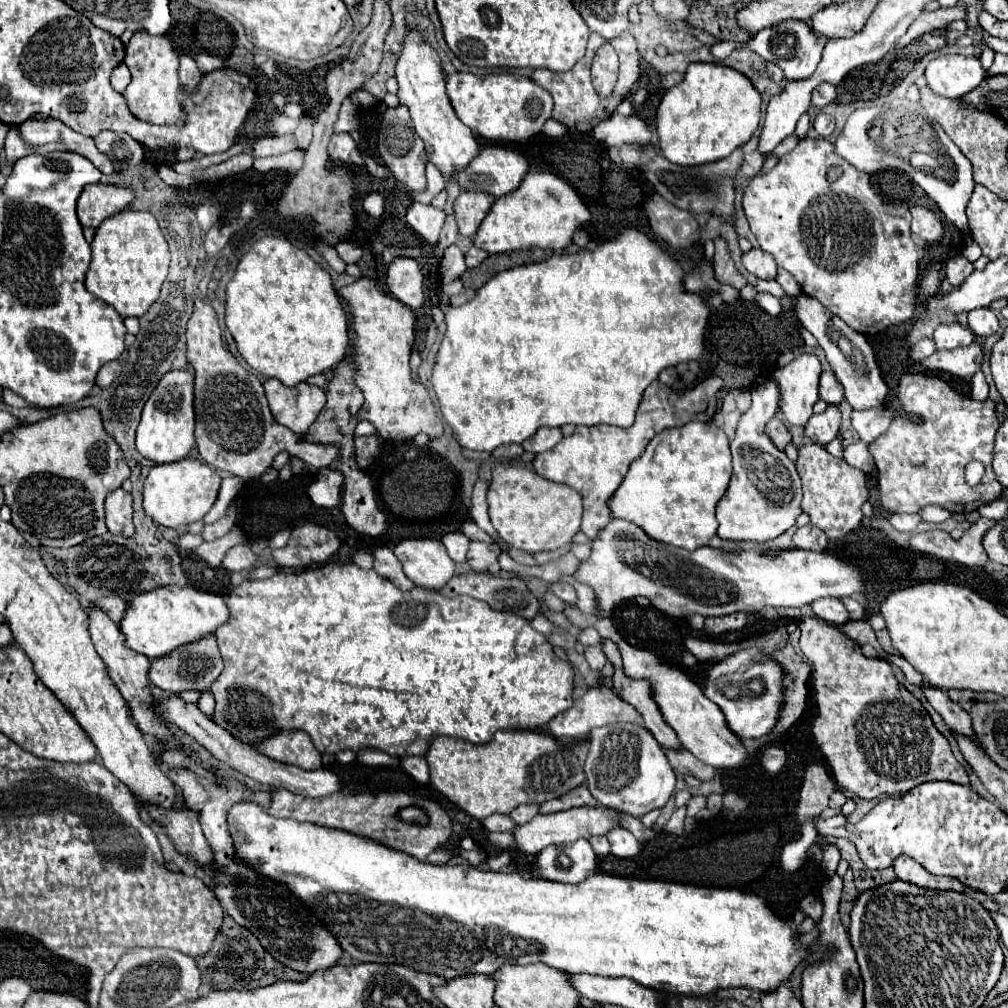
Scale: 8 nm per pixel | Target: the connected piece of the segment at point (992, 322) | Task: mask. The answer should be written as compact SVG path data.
M991 309L969 311L969 325L979 337L987 337L999 331L999 319Z

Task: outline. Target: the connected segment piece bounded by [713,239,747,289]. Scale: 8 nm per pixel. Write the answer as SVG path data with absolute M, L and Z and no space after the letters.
M717 239L715 241L715 257L713 257L713 267L715 267L715 273L717 273L717 279L721 283L727 283L735 289L743 289L747 285L747 279L735 269L731 257L729 257L729 251L727 251L727 245L725 241Z

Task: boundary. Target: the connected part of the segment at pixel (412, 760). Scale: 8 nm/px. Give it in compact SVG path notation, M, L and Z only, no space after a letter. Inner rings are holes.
M415 755L415 757L403 757L403 759L399 759L399 767L405 773L409 773L415 781L429 783L429 767L427 767L425 757L419 757L419 755Z

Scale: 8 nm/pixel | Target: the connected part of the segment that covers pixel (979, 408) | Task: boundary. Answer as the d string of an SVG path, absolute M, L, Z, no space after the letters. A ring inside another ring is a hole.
M925 373L903 375L899 381L897 399L903 405L905 417L893 419L887 433L877 437L869 445L869 451L875 459L877 473L879 473L881 503L887 511L891 511L891 513L919 513L927 505L939 505L951 513L969 513L969 511L979 509L983 503L999 499L999 495L1003 493L1003 487L995 479L995 473L991 469L993 439L999 429L999 421L995 417L995 403L991 399L987 399L985 403L979 403L969 397L961 397L943 379L925 375ZM973 459L977 459L985 465L985 475L979 485L969 487L965 483L965 465Z

